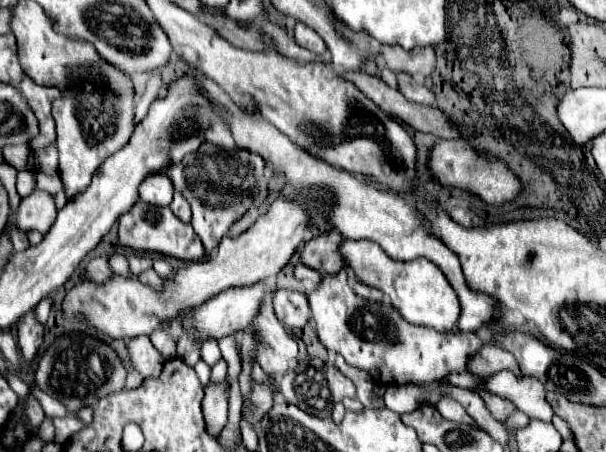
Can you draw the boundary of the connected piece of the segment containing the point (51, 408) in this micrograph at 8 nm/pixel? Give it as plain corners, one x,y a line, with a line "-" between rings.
32,381
30,383
30,393
32,395
36,395
36,399
42,403
42,409
44,409
44,413
48,415
48,417
66,417
68,413
66,413
66,407
58,401
58,399
54,399
54,397
50,397
48,393
42,393
42,389
38,389
38,383
36,381

